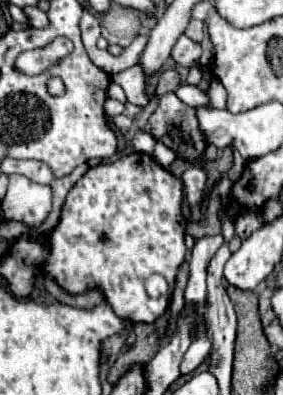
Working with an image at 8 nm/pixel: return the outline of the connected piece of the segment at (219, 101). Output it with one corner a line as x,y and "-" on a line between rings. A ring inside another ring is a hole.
217,79
211,83
211,87
209,87
207,93
209,93
211,103
213,103
215,109
225,109
227,107
227,93
225,93
225,89
221,87
221,83

